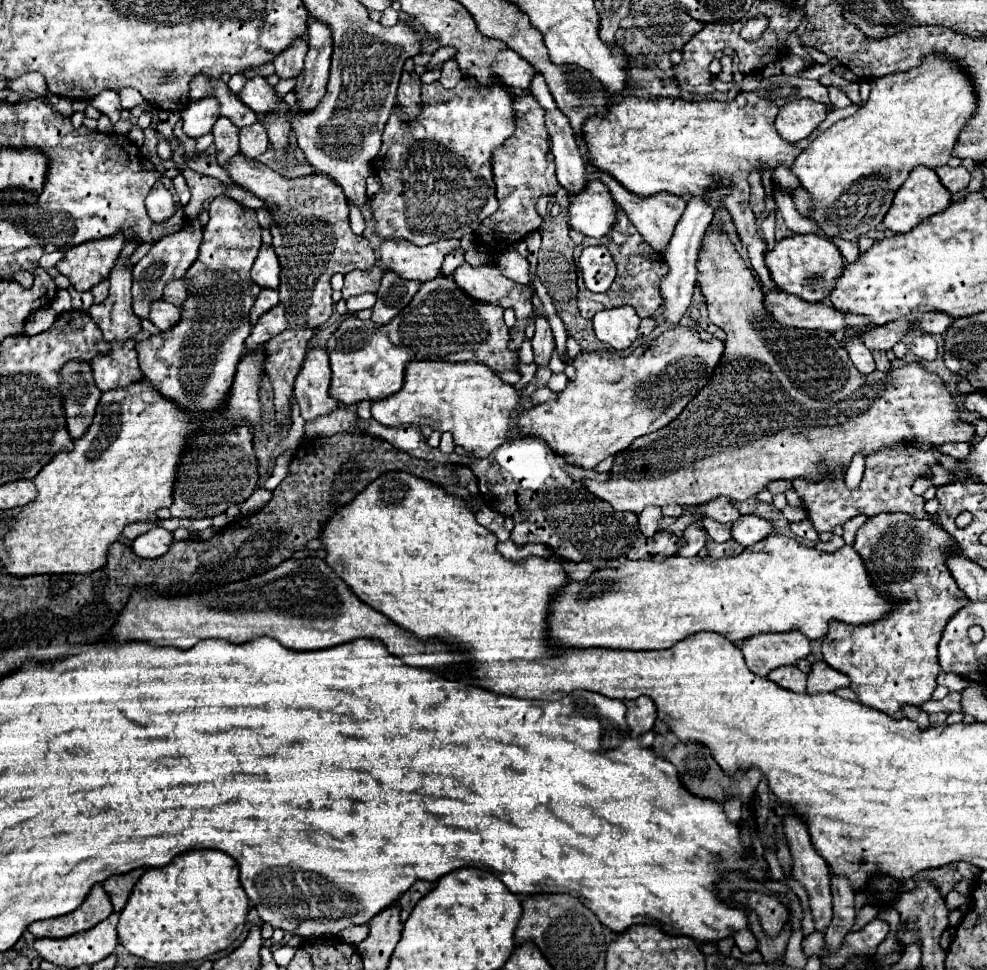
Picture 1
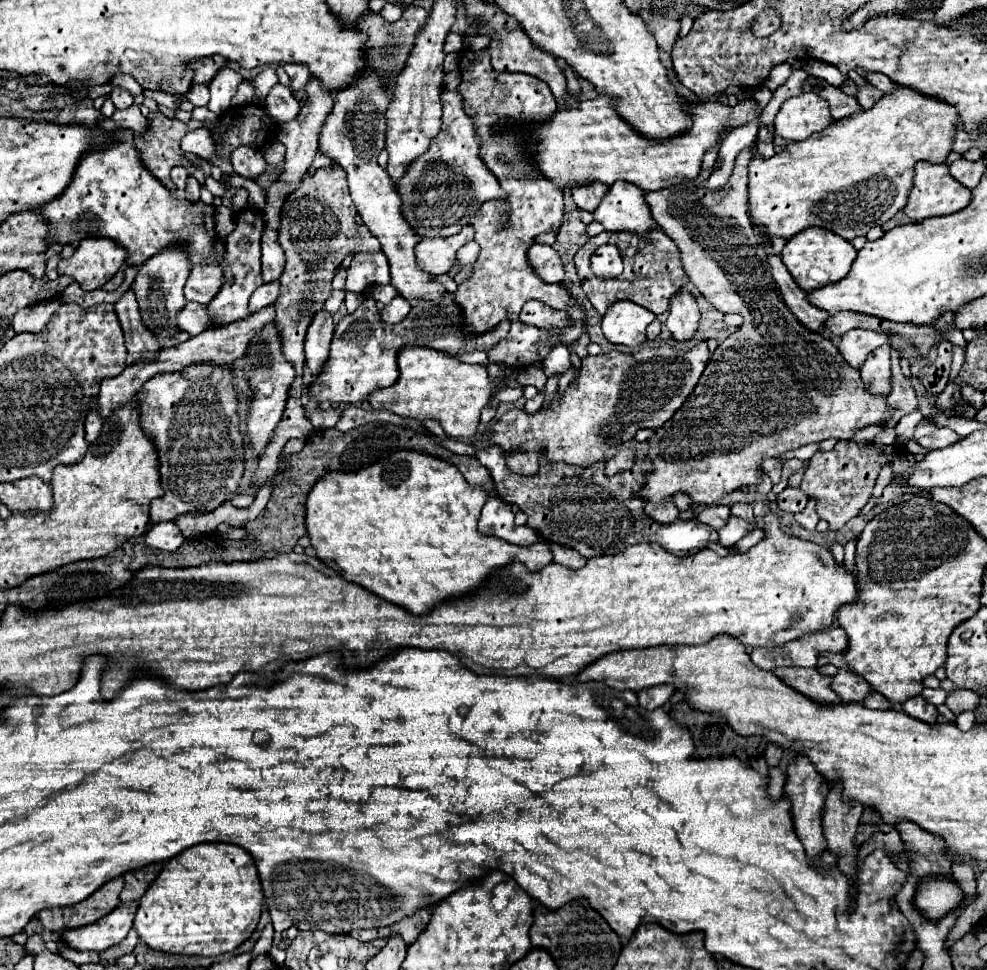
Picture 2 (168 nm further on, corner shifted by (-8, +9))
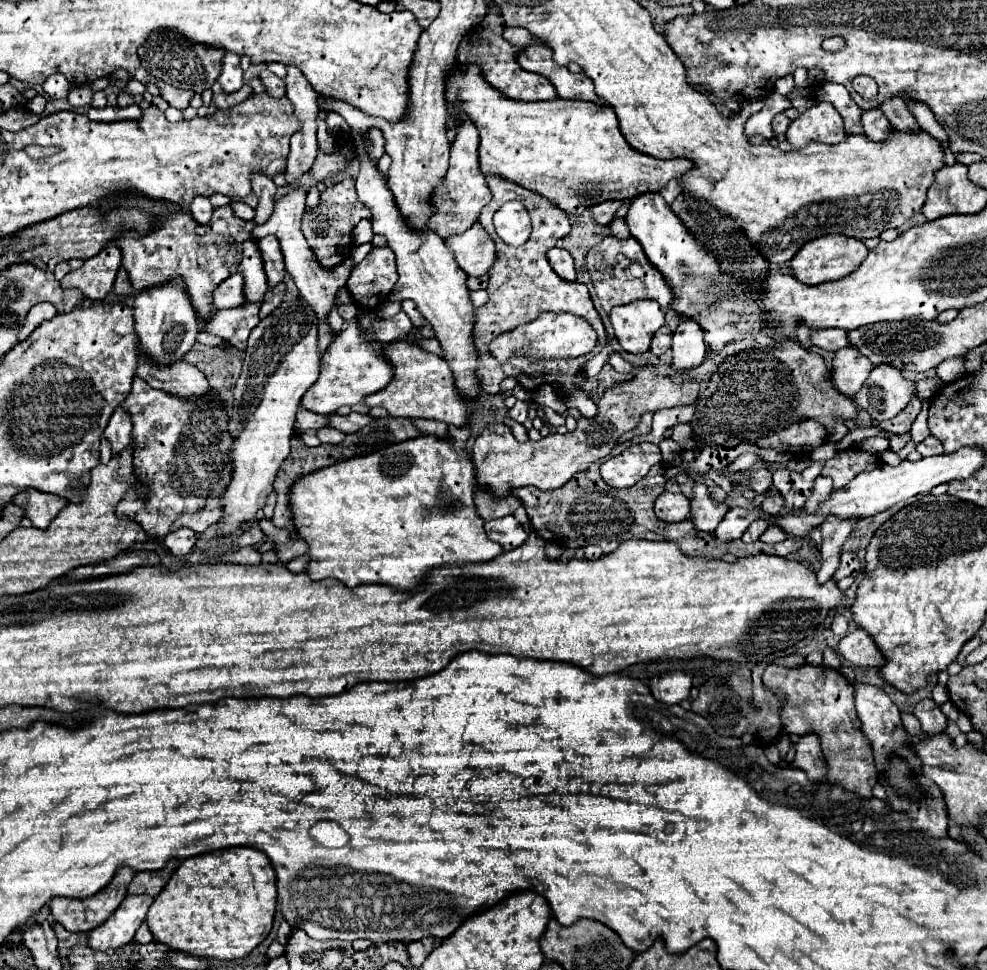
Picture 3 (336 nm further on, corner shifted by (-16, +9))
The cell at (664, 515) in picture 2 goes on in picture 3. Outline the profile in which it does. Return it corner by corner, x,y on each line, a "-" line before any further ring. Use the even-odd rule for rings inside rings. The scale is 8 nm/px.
664,491
656,499
654,511
656,511
656,517
662,519
662,521
668,521
668,523
682,521
682,519
690,517
690,499
686,495
682,495
682,493

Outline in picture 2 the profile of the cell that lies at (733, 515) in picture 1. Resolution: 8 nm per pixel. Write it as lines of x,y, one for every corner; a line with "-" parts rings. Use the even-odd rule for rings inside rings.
736,503
736,505
732,507
732,515
746,519
750,525
754,525
754,523
756,523
756,521
754,521
754,515
752,515
752,507
750,507
750,505
744,505
744,503

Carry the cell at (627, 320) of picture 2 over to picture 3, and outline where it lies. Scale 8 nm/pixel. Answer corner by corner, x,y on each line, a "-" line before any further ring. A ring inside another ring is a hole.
632,301
610,311
616,339
628,353
650,349
652,335
664,325
664,311
656,301

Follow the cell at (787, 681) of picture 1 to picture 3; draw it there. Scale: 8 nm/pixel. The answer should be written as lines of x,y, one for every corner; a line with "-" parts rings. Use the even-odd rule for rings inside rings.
768,665
764,671
764,685
784,697
784,707
780,711
782,725
788,733
806,735
814,733
820,737
822,753
828,761
830,773
836,773
836,785
840,785
846,793
872,797
872,787
876,785
878,771
872,757
872,745
864,739
860,731
860,719
854,709
854,691
852,683
844,679
844,675
830,667
782,667

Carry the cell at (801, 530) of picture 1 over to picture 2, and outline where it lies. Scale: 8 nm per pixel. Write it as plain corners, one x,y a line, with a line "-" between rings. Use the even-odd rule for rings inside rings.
808,499
808,505
804,507
804,511
796,513
796,521
804,527
804,529
816,529
816,523
818,523
818,515
816,515
816,509
814,509
814,499

